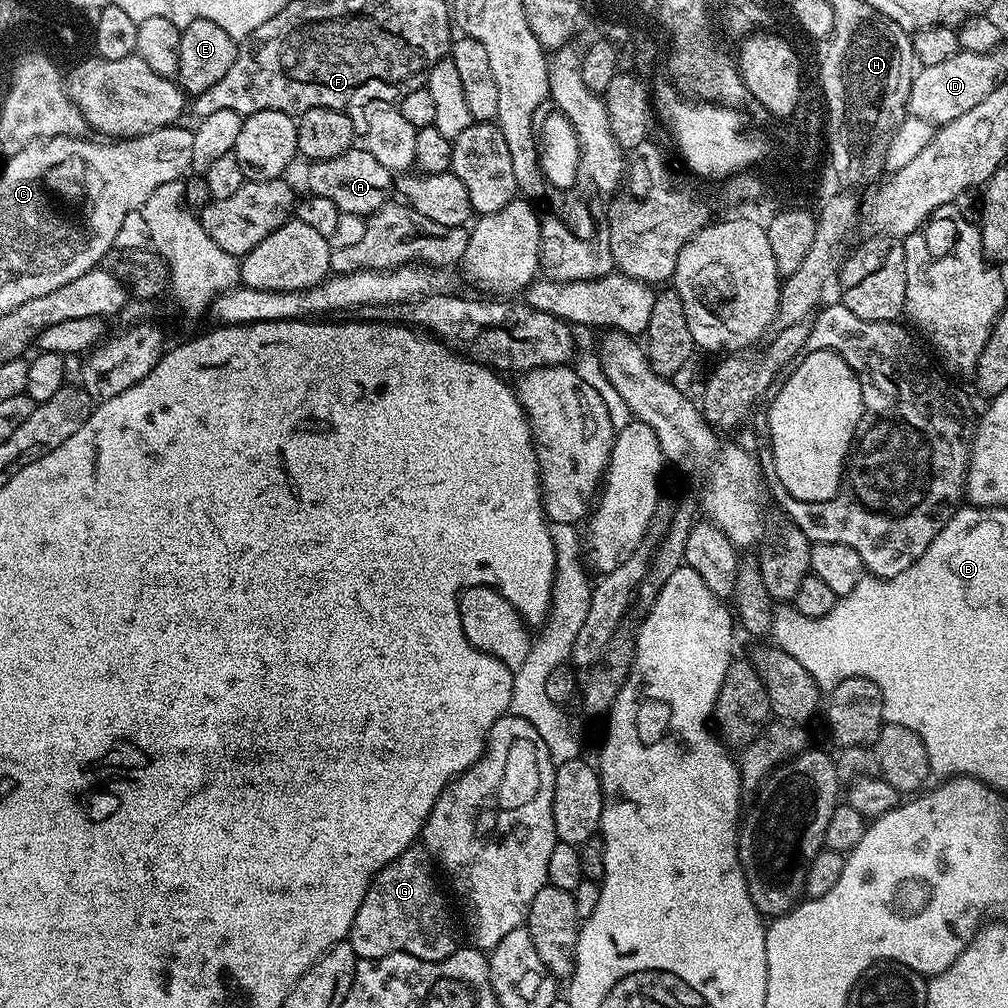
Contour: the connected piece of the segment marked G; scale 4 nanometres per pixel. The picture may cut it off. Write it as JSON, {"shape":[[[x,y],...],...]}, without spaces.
{"shape":[[[420,850],[404,852],[394,862],[390,862],[373,878],[368,887],[366,898],[362,898],[362,906],[358,906],[358,914],[354,914],[354,922],[350,933],[352,949],[362,960],[377,960],[386,954],[405,952],[419,960],[445,960],[458,947],[456,932],[452,929],[452,920],[448,917],[448,908],[444,905],[444,896],[436,892],[436,880],[428,869],[429,861]]]}

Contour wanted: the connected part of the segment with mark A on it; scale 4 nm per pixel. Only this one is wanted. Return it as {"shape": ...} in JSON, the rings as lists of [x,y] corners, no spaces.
{"shape":[[[353,146],[347,152],[338,154],[338,158],[318,160],[307,165],[307,191],[318,198],[326,198],[334,202],[341,212],[358,214],[362,217],[373,215],[384,204],[389,203],[394,192],[394,173],[381,166],[374,154],[370,154],[363,146]]]}

